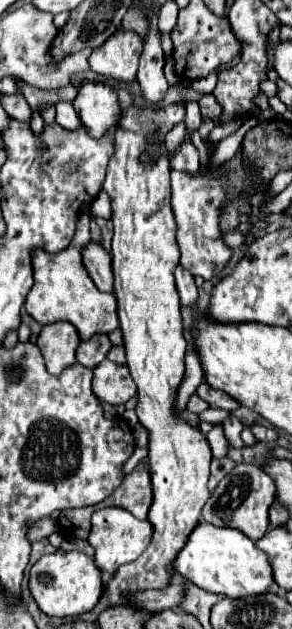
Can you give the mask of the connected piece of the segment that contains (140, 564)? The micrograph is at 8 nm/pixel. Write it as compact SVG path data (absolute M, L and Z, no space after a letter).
M174 102L164 108L130 107L122 114L120 128L114 132L114 156L108 162L104 190L112 198L112 270L114 296L118 300L120 328L132 380L138 386L136 414L150 430L148 458L152 460L150 476L154 502L148 520L154 526L154 536L148 550L132 564L116 570L108 582L108 606L134 606L128 600L136 590L164 588L174 576L172 562L188 542L194 526L200 522L200 510L210 498L206 486L210 476L212 452L206 436L188 426L174 412L174 392L184 376L186 340L182 336L180 298L174 284L174 270L180 262L176 246L176 220L170 208L170 166L166 146L160 150L160 160L152 166L140 164L140 154L150 134L165 138L172 126L184 122L186 104Z

